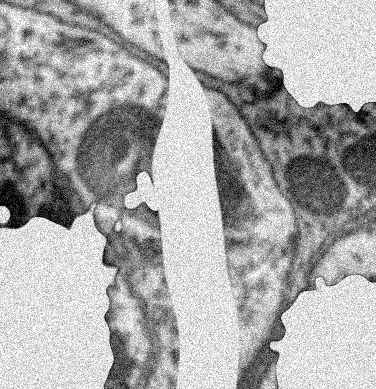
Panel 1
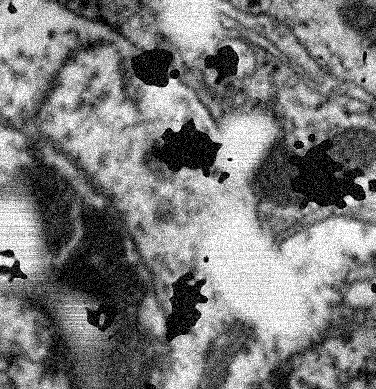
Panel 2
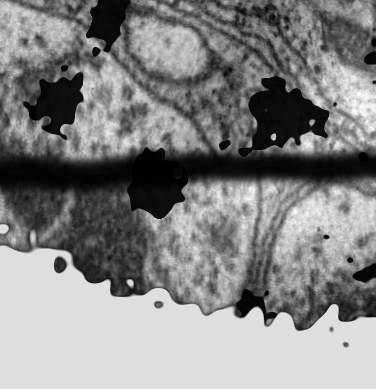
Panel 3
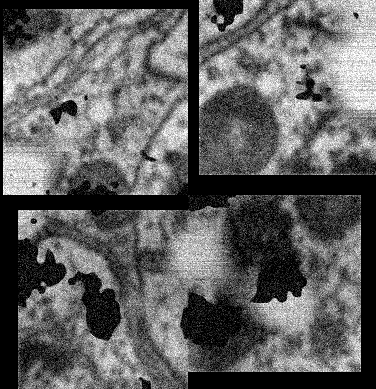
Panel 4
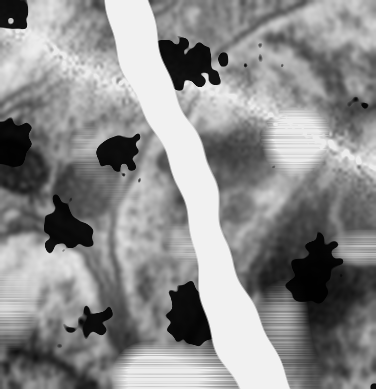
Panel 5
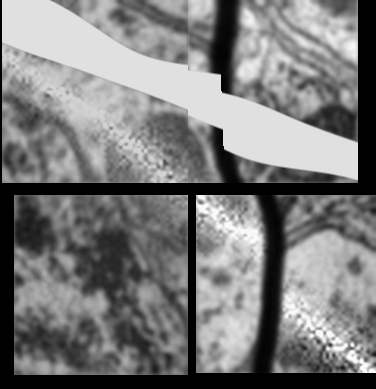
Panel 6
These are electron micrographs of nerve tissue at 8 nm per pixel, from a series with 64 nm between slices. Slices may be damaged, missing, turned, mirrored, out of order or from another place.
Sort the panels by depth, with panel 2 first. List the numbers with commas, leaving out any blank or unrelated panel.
2, 5, 3, 4, 1, 6

